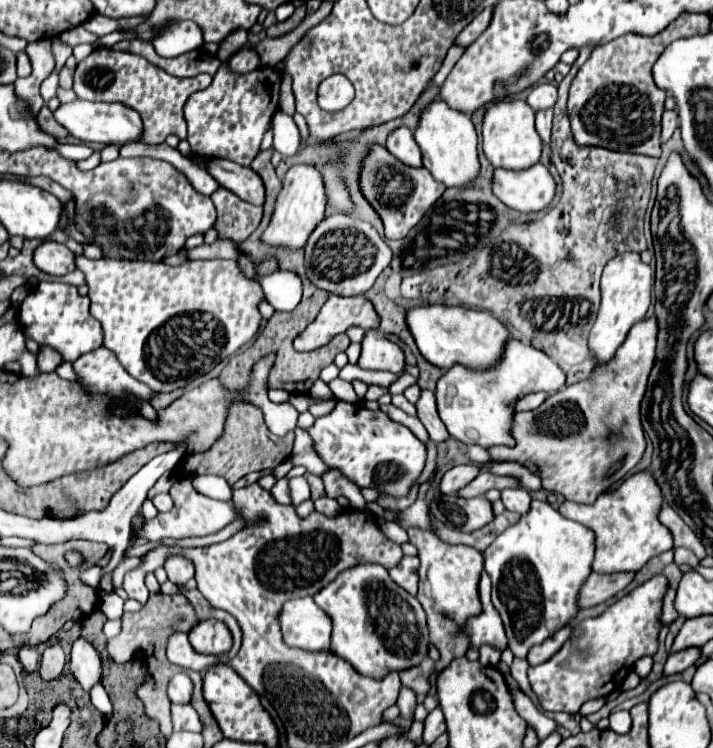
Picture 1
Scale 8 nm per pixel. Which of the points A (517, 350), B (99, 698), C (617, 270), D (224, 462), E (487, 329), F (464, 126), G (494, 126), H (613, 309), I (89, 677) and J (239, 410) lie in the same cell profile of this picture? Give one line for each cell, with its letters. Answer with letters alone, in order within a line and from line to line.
A
B
C H
D J
E
F
G
I

